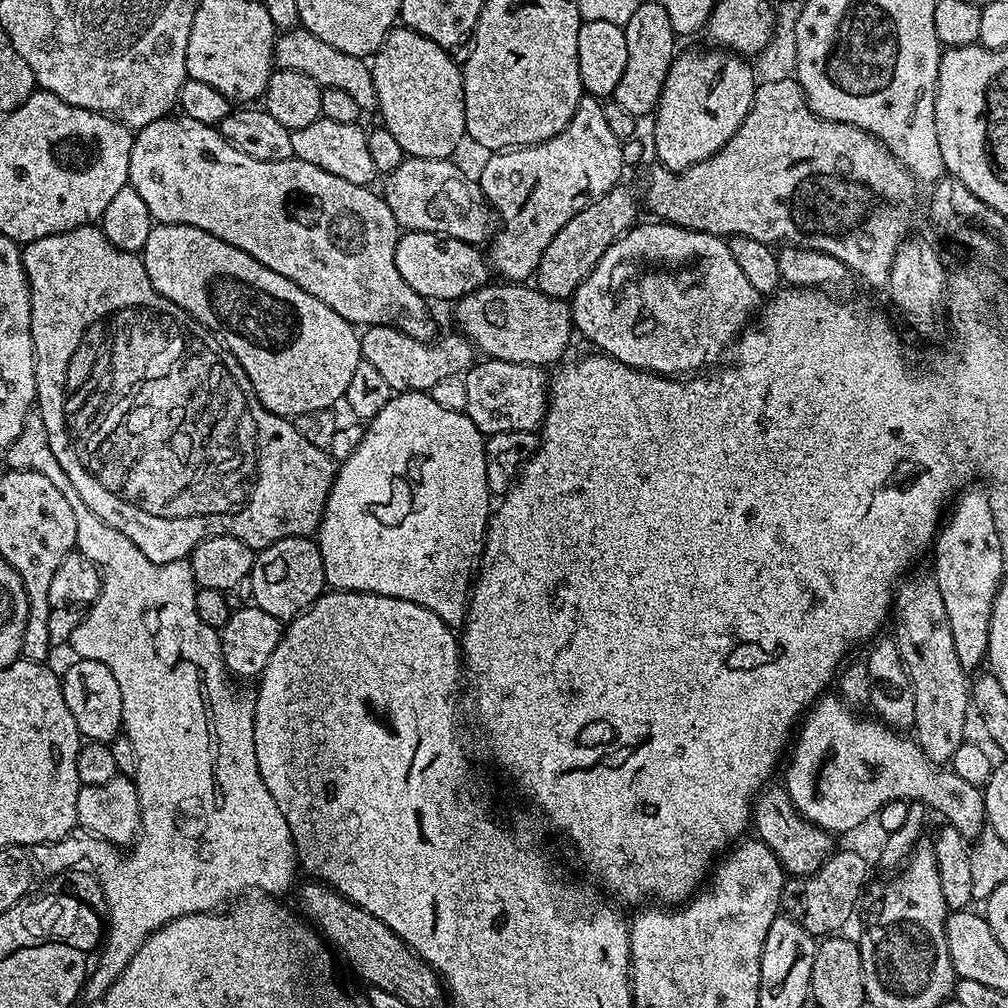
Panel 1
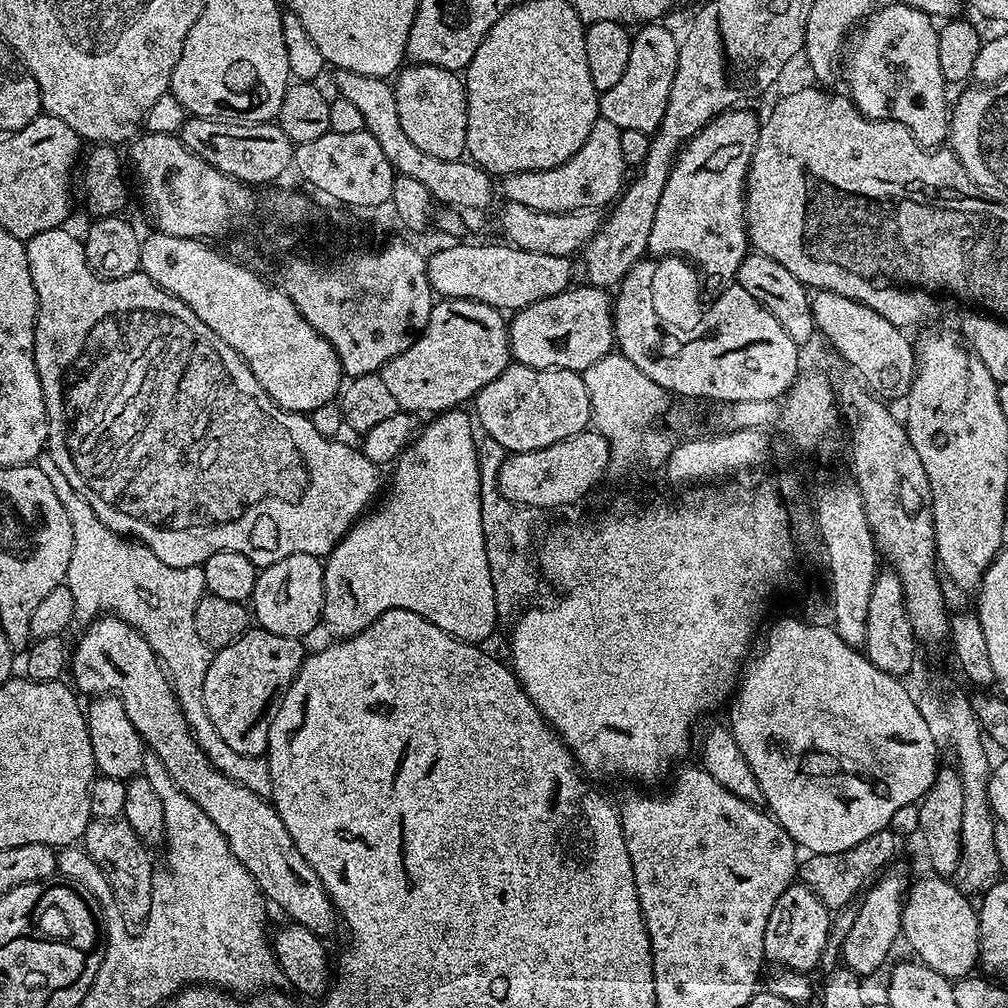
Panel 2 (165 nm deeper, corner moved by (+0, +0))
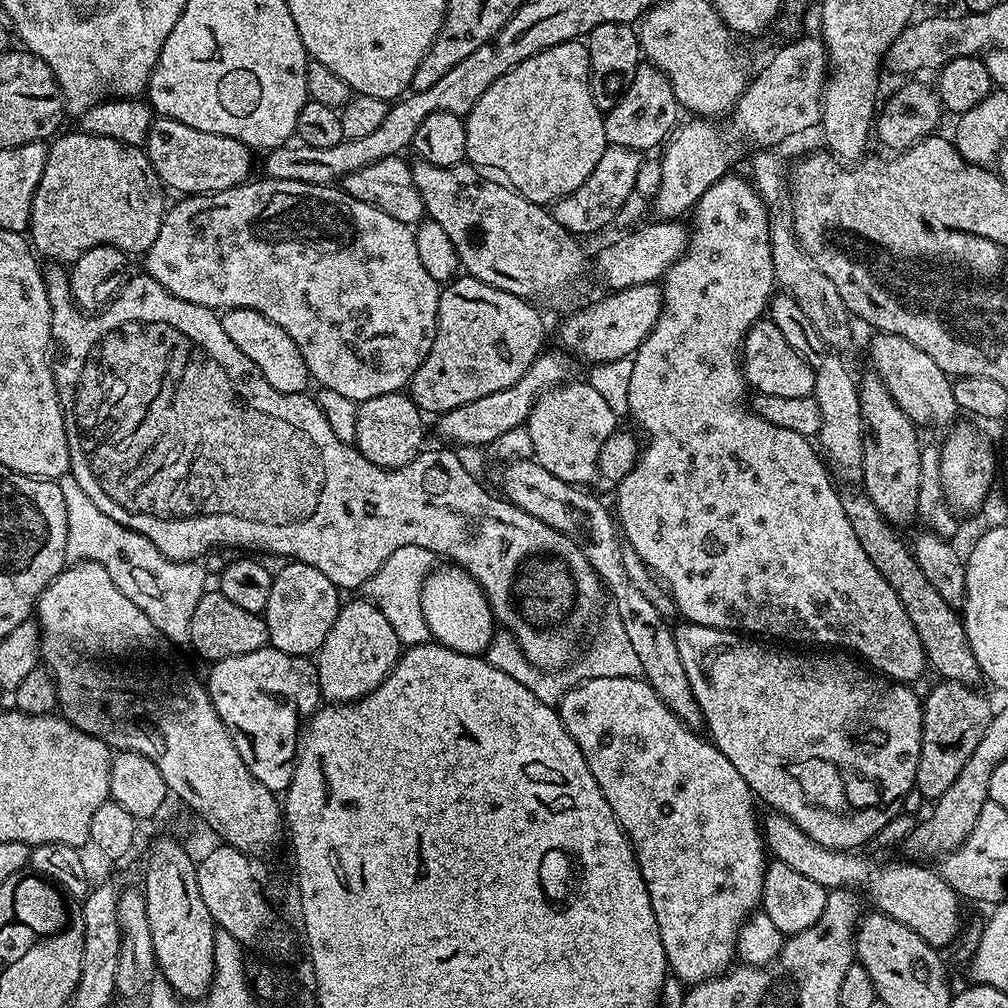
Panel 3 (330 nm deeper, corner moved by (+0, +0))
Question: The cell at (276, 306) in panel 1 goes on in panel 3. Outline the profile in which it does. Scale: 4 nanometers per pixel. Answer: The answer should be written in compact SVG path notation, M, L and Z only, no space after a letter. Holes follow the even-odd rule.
M249 308L227 309L220 316L220 321L222 330L226 330L226 334L230 334L230 342L234 342L234 346L238 346L238 350L242 350L242 354L246 358L250 358L250 362L254 362L254 366L258 366L258 370L262 370L266 382L270 382L270 386L274 386L274 390L278 390L282 394L294 394L307 389L307 384L310 384L308 367L298 346L294 346L294 338L290 338L290 334L286 334L286 330L282 330L282 326L270 322L270 318L258 314L258 310Z

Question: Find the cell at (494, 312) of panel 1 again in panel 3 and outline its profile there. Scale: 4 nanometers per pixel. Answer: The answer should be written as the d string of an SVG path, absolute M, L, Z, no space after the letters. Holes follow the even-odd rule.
M659 283L617 288L607 294L570 313L560 324L559 347L573 357L589 360L592 366L635 356L663 308L663 289Z

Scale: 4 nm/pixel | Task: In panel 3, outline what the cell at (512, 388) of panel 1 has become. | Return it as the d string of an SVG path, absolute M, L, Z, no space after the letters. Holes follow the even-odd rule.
M568 382L559 388L551 388L549 392L541 394L530 410L526 427L532 443L532 455L539 464L546 466L546 470L550 470L550 474L562 478L562 482L588 486L591 485L591 480L597 479L600 451L606 442L606 438L610 438L610 434L617 431L618 413L610 410L606 398L602 398L602 394L598 394L598 390L594 390L592 383L576 383Z

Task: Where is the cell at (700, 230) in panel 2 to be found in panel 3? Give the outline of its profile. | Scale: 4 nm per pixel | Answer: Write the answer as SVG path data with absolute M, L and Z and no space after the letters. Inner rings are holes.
M735 174L726 175L718 182L714 182L714 186L710 186L710 190L706 190L706 194L702 194L702 198L692 208L688 249L664 273L663 308L650 334L642 342L642 346L638 346L636 355L631 357L634 371L630 374L630 402L627 415L632 416L633 422L644 431L648 441L643 441L640 456L637 457L630 474L626 474L626 478L622 478L622 482L615 485L614 516L627 547L629 549L632 547L636 551L637 558L668 587L677 610L684 615L681 617L687 623L710 626L727 632L755 634L760 638L777 636L780 640L793 640L796 644L829 644L832 647L829 649L847 650L855 654L869 669L875 670L889 680L913 682L912 680L918 679L923 674L924 668L926 672L926 657L922 642L918 638L918 630L914 630L890 582L886 582L886 578L878 574L874 562L866 558L866 550L862 550L858 537L854 535L854 526L850 526L850 518L846 518L846 510L842 510L840 492L832 485L833 477L821 453L817 451L809 437L794 434L794 430L782 430L782 426L770 426L766 418L758 418L758 414L751 411L746 403L746 396L744 400L744 392L746 393L746 381L742 371L744 339L756 321L765 315L774 295L774 289L777 287L768 225L769 211L764 199L753 188L751 179L744 177L743 180Z

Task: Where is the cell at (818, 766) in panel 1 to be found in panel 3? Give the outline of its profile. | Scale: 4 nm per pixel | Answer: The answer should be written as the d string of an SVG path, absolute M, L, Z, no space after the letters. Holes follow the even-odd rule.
M687 622L675 625L674 631L678 658L682 658L682 670L686 670L686 678L690 678L690 690L704 715L704 728L707 735L715 744L716 749L726 754L730 762L734 762L734 770L738 770L738 774L746 778L753 796L761 805L769 804L767 807L771 811L780 812L786 818L790 818L804 833L814 838L814 842L833 850L863 849L863 844L875 838L878 830L882 830L882 826L886 826L890 818L901 815L900 803L907 798L908 791L910 793L913 791L916 783L916 771L922 746L922 714L924 713L921 697L919 695L916 697L908 689L911 687L907 683L889 680L879 674L864 676L865 669L848 654L799 656L796 652L779 652L776 648L767 648L764 645L767 643L756 638L749 638L739 632L727 632Z

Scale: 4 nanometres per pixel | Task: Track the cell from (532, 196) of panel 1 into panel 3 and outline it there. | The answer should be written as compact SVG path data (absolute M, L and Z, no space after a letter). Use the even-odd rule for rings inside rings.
M609 144L602 158L598 158L598 166L594 166L590 178L586 178L586 182L582 182L578 190L566 194L551 205L550 211L553 218L566 231L580 238L590 235L591 232L602 231L607 224L611 225L616 219L618 209L622 207L622 202L626 202L626 198L630 198L630 194L636 191L634 178L638 178L641 159L641 153L632 148Z

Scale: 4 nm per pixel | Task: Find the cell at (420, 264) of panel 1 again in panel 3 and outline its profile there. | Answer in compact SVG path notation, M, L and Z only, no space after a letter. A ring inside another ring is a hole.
M679 219L660 220L656 224L644 222L635 230L620 234L613 244L608 244L596 256L596 276L605 280L609 289L629 288L657 283L668 267L688 249L689 229Z

